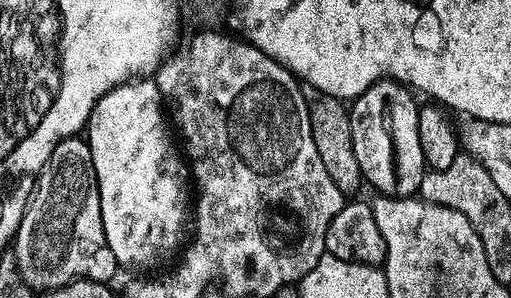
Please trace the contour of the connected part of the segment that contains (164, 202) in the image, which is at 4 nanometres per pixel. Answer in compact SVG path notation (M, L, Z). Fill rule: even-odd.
M133 77L113 87L89 115L87 142L101 194L103 233L122 268L157 267L164 259L171 258L177 246L178 251L182 246L185 222L191 219L191 171L175 139L173 144L168 126L161 94L156 82L149 77Z

